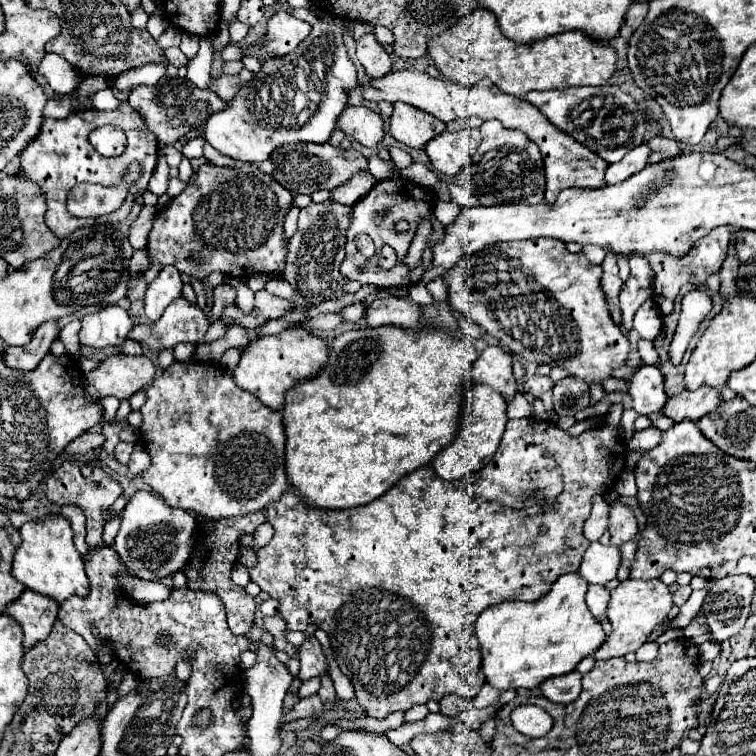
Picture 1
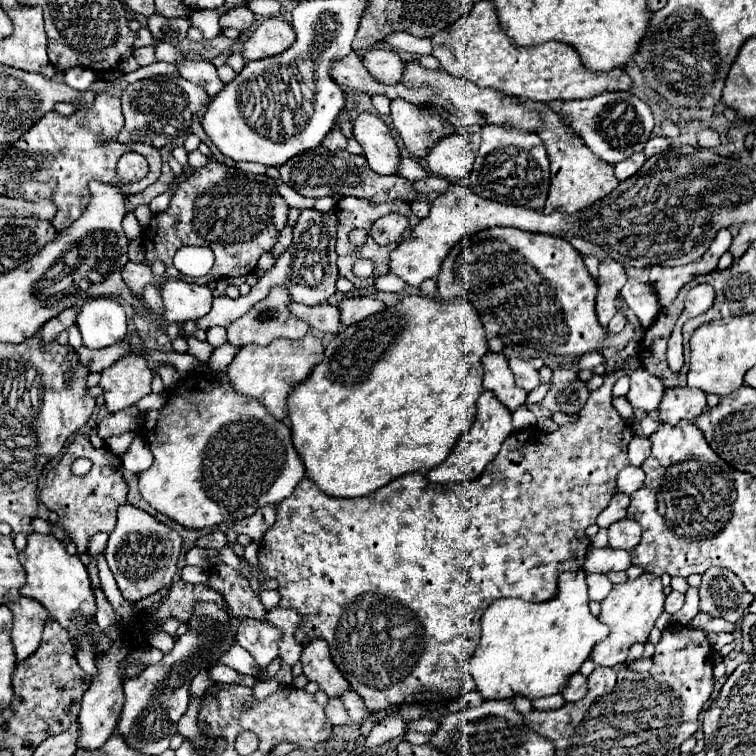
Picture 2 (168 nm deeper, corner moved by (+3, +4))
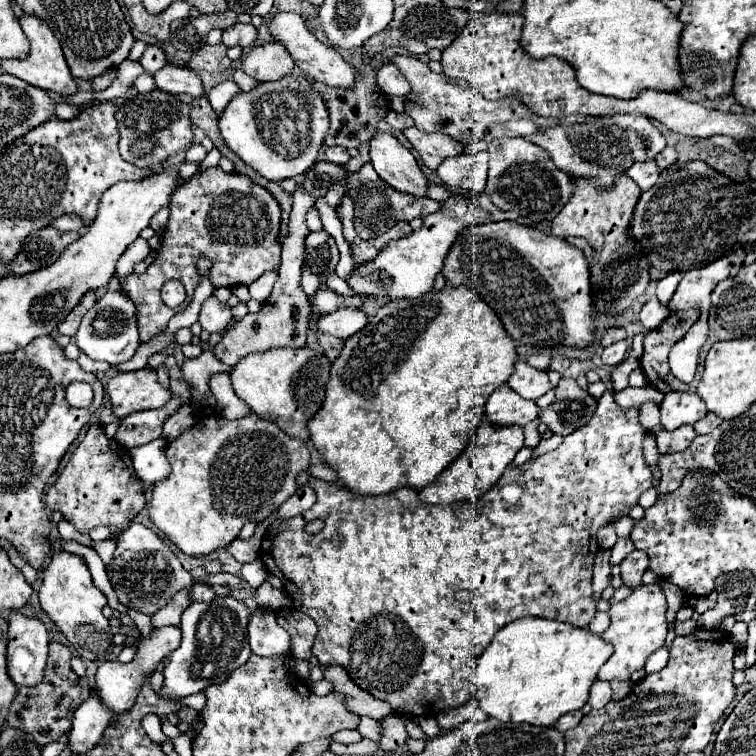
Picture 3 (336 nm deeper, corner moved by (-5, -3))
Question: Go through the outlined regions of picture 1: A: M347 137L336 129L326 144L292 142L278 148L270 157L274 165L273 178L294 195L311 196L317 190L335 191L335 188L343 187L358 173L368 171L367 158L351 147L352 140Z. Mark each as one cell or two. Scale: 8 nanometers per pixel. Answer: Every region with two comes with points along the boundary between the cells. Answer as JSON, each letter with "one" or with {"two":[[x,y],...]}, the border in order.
{"A":{"two":[[327,143],[342,149],[351,147]]}}

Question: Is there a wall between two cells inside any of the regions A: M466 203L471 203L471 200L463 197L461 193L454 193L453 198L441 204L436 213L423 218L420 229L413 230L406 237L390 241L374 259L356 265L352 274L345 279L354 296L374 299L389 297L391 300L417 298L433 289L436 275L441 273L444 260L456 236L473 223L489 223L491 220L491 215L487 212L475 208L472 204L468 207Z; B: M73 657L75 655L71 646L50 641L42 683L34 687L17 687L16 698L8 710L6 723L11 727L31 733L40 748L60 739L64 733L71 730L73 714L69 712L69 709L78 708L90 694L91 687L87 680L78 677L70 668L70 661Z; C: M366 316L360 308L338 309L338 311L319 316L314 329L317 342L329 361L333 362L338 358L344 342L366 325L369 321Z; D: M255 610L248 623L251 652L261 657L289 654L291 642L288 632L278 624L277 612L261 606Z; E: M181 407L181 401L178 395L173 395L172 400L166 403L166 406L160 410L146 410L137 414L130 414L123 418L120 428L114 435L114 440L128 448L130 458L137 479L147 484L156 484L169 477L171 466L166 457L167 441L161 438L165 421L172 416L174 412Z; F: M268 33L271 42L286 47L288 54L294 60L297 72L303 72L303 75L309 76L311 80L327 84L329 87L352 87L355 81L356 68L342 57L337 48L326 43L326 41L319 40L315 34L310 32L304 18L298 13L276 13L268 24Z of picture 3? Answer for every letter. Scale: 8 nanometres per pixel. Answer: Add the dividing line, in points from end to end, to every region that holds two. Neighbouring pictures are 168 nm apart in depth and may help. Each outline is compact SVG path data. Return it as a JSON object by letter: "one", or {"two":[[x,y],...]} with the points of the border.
{"A":"one","B":"one","C":{"two":[[316,333],[332,334],[345,341]]},"D":"one","E":{"two":[[160,438],[158,437],[144,444],[139,444],[129,450]]},"F":"one"}

